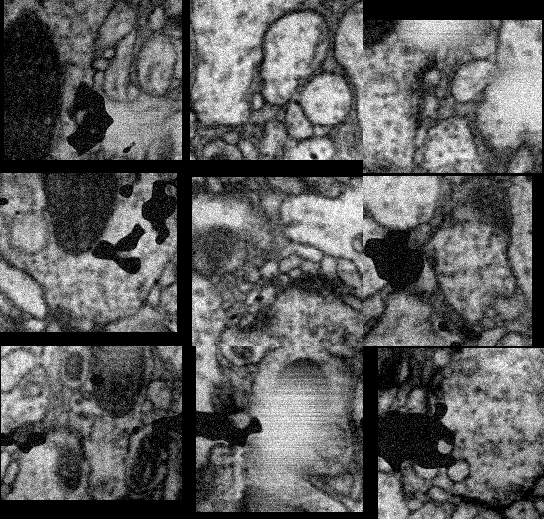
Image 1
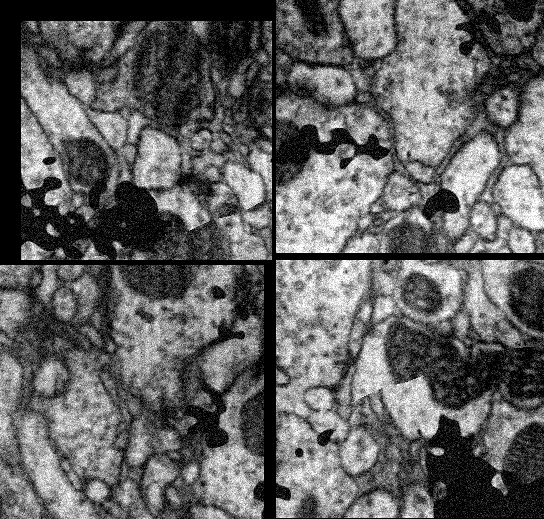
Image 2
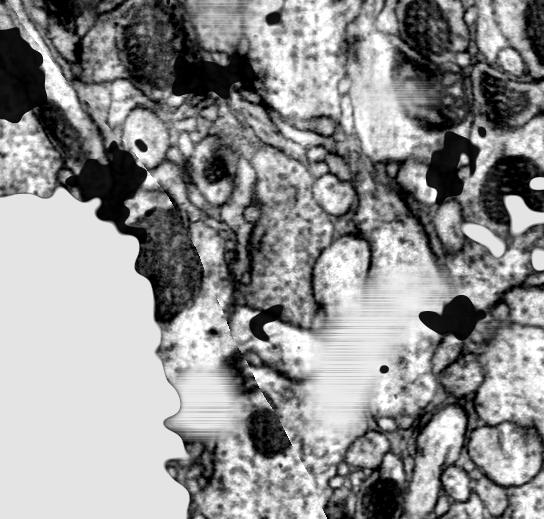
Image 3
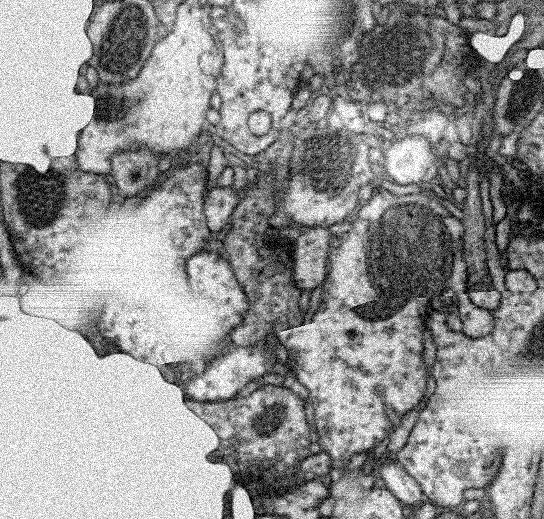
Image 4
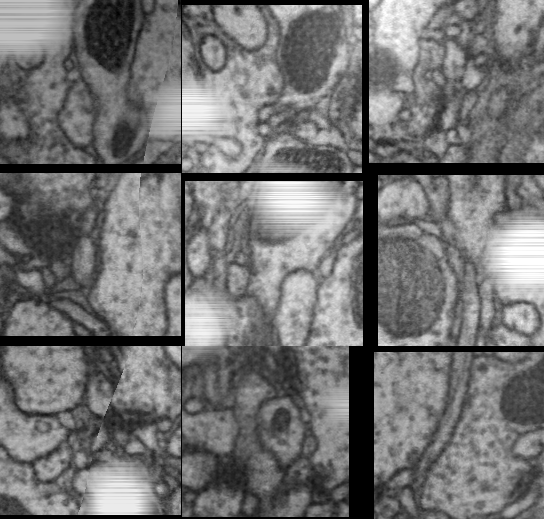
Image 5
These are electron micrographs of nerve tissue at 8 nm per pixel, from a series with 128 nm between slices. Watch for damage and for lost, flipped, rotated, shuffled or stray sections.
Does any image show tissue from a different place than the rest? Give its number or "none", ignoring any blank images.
none

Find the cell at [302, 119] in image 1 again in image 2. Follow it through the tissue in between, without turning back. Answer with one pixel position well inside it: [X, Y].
[484, 223]

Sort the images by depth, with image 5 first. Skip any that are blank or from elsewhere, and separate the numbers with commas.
5, 4, 3, 2, 1

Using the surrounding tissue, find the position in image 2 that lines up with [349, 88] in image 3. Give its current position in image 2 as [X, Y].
[345, 361]

